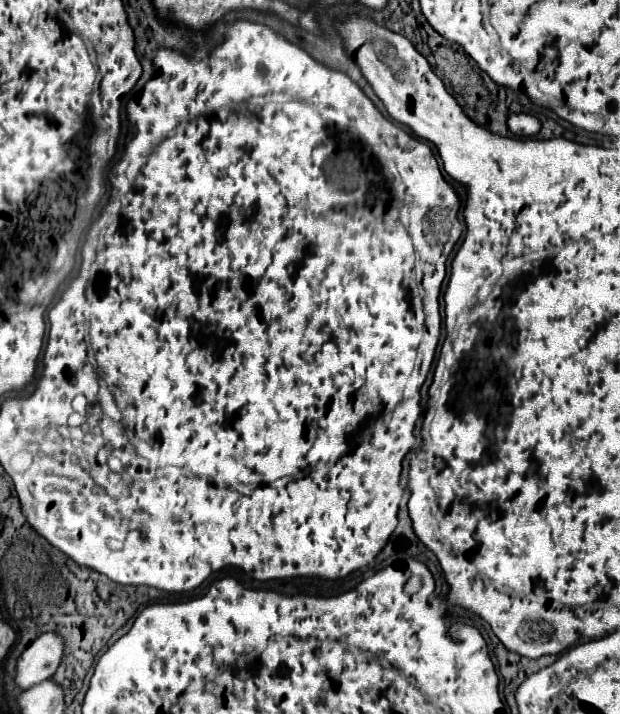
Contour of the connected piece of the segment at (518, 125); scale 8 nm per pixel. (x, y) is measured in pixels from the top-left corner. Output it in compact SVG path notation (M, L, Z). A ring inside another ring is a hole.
M512 113L508 117L508 127L518 137L530 137L540 131L540 121L526 113Z

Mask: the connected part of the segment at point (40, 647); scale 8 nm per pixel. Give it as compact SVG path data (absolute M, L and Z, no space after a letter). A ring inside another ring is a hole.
M52 631L40 635L34 643L26 647L16 665L16 685L20 689L30 689L44 679L50 679L60 667L60 659L64 655L64 641L60 635L52 635Z

